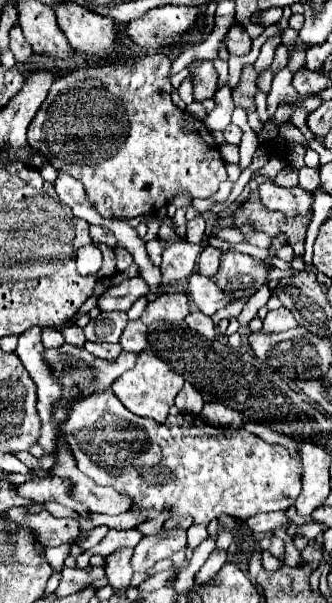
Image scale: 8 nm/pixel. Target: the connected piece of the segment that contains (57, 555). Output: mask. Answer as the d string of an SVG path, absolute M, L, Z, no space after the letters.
M82 533L80 535L80 539L76 539L76 541L72 544L64 544L58 547L47 547L45 549L45 556L52 567L54 573L61 573L64 568L64 561L69 555L69 551L73 545L78 545L82 539L86 539L88 535L86 533Z

